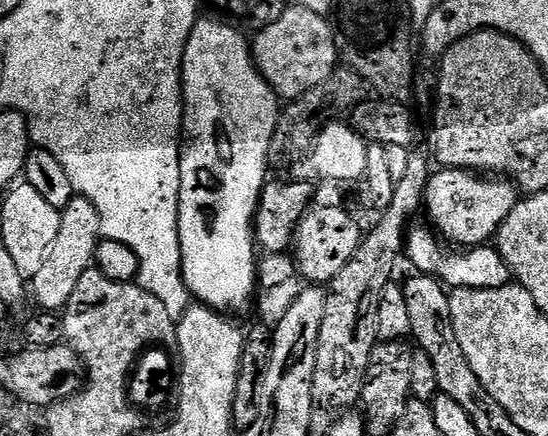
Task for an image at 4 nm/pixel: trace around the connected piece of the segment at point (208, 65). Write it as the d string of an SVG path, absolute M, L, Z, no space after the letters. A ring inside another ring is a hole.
M198 18L197 23L191 29L191 37L185 46L183 61L181 62L181 102L183 104L183 118L181 129L181 184L179 185L179 245L181 246L181 272L183 281L187 285L190 296L198 304L212 307L214 311L222 313L234 313L241 311L249 303L253 295L253 287L258 286L258 252L255 250L255 220L257 217L257 201L261 197L261 191L267 182L265 174L269 171L269 155L273 145L273 131L277 127L279 114L279 96L267 85L267 81L259 73L259 69L253 64L253 52L250 40L245 39L244 30L236 31L229 23L221 19Z

